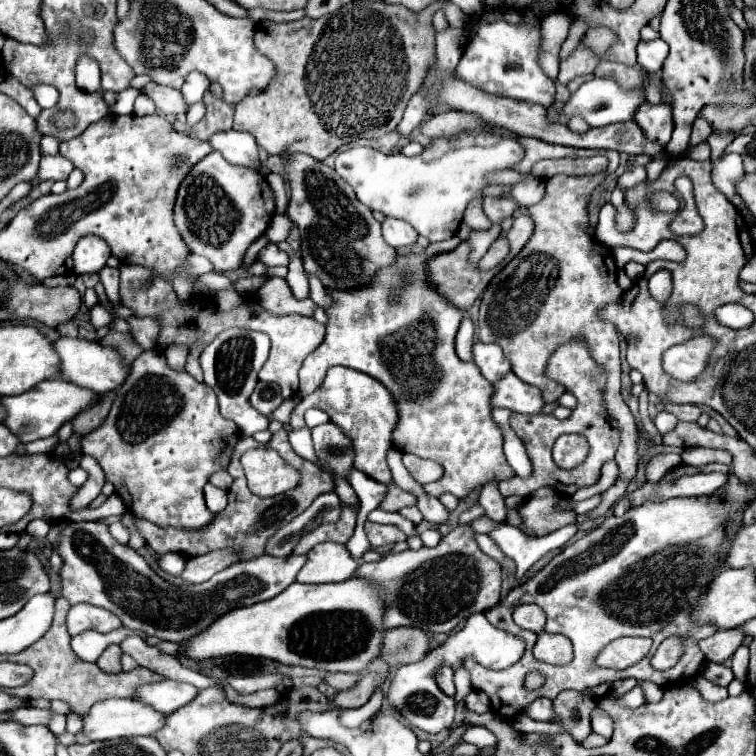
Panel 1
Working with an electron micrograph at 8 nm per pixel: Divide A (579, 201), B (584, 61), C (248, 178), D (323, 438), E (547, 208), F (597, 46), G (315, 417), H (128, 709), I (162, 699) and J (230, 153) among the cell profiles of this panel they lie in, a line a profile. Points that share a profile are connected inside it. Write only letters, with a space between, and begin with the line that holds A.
A E
B
C
D
F
G
H
I
J

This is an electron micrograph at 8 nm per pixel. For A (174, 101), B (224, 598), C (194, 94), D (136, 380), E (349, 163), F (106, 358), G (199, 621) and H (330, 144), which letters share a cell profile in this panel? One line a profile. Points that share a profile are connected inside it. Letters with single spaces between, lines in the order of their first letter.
A
B G
C
D
E
F
H

